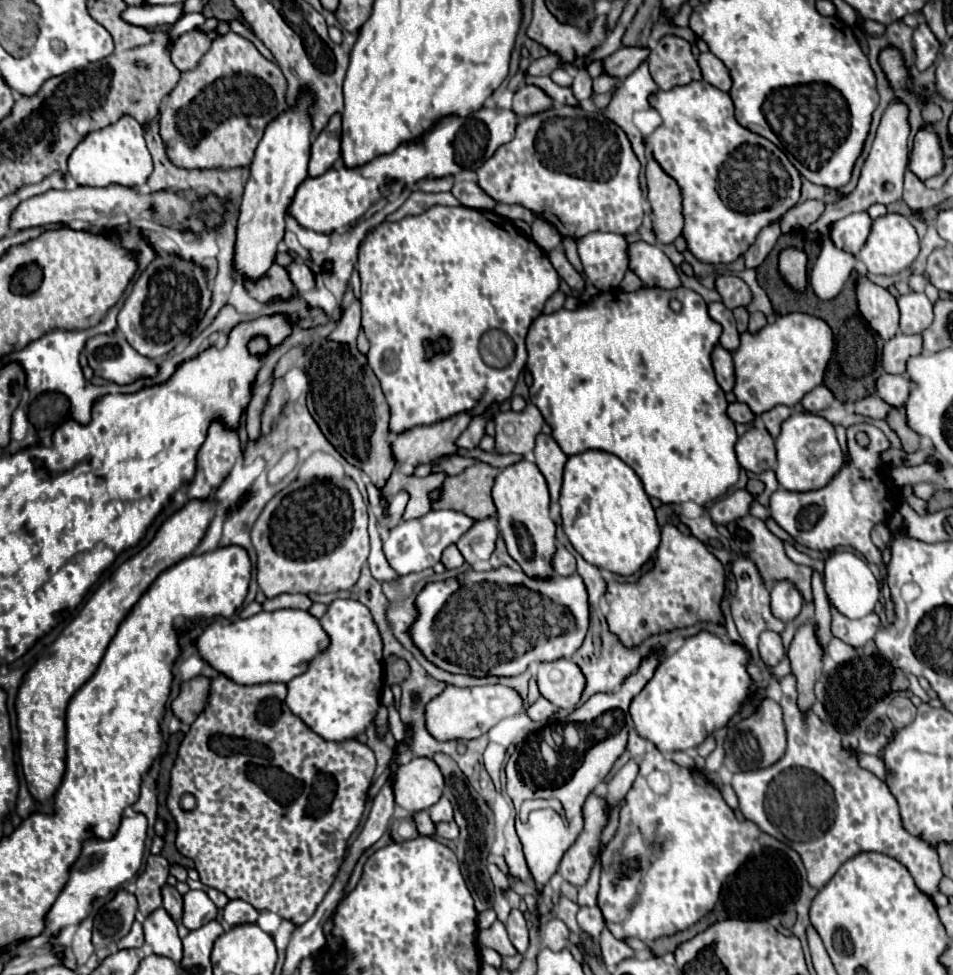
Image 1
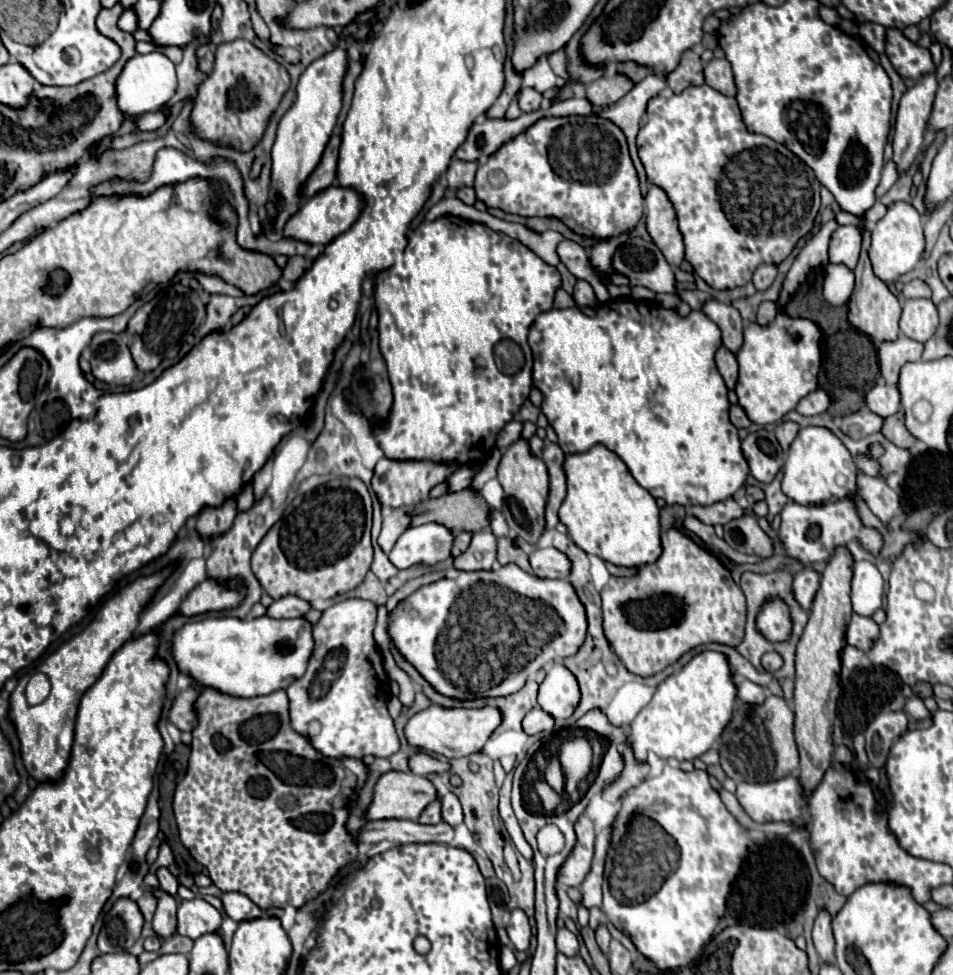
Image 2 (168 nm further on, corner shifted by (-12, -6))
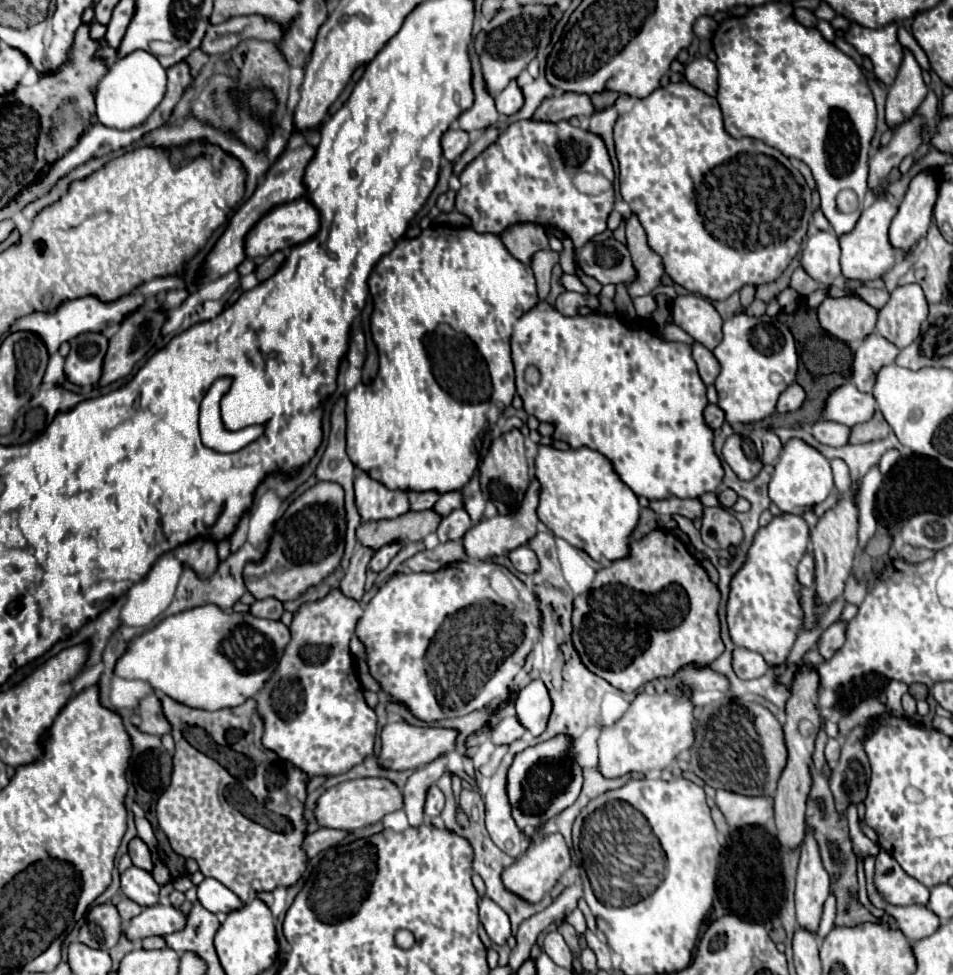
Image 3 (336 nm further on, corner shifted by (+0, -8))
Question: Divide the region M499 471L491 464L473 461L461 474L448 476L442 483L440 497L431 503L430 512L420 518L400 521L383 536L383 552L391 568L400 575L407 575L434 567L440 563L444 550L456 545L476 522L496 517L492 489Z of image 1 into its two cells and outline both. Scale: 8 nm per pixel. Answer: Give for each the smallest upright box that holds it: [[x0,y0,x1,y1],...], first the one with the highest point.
[[431,462,499,521],[382,509,478,575]]

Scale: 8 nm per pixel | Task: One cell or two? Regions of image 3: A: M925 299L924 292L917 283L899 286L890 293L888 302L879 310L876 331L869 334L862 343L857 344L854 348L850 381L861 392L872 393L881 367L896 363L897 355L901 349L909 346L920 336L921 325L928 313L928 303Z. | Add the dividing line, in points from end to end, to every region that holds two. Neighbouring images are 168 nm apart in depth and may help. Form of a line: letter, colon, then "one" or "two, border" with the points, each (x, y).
A: two, border (876, 332), (886, 337), (900, 349)

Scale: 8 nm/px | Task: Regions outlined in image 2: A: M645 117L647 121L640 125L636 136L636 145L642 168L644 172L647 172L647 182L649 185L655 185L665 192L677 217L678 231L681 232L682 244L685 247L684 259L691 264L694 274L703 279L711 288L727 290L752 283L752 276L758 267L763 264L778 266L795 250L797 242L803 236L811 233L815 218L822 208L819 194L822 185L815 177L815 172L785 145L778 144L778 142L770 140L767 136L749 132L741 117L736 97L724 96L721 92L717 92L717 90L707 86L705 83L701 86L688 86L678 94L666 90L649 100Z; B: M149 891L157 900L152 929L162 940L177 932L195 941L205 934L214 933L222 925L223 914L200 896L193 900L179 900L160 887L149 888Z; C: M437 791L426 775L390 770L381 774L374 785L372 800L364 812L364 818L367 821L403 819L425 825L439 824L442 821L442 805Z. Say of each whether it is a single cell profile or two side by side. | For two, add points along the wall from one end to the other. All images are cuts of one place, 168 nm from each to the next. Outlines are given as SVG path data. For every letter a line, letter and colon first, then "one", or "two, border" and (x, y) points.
A: one
B: two, border (179, 900), (174, 917), (176, 931)
C: two, border (438, 798), (431, 801), (420, 812), (418, 820)

